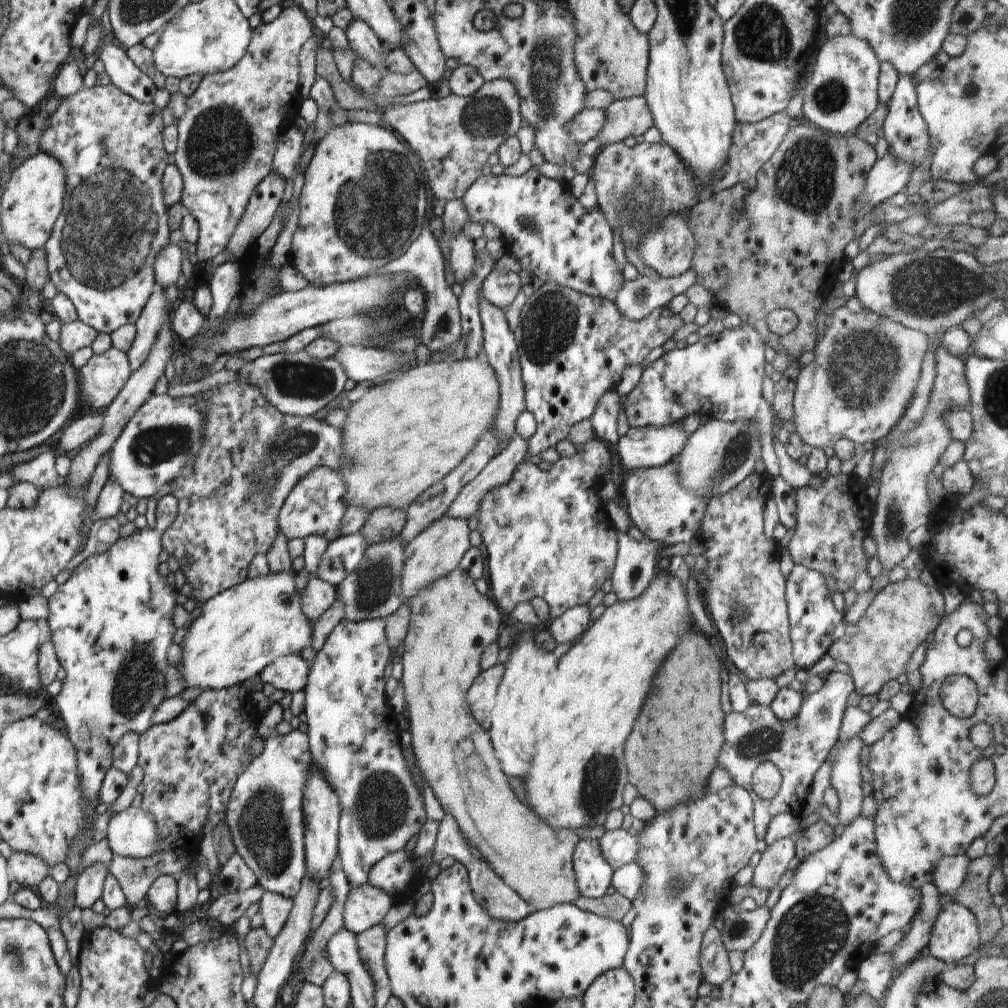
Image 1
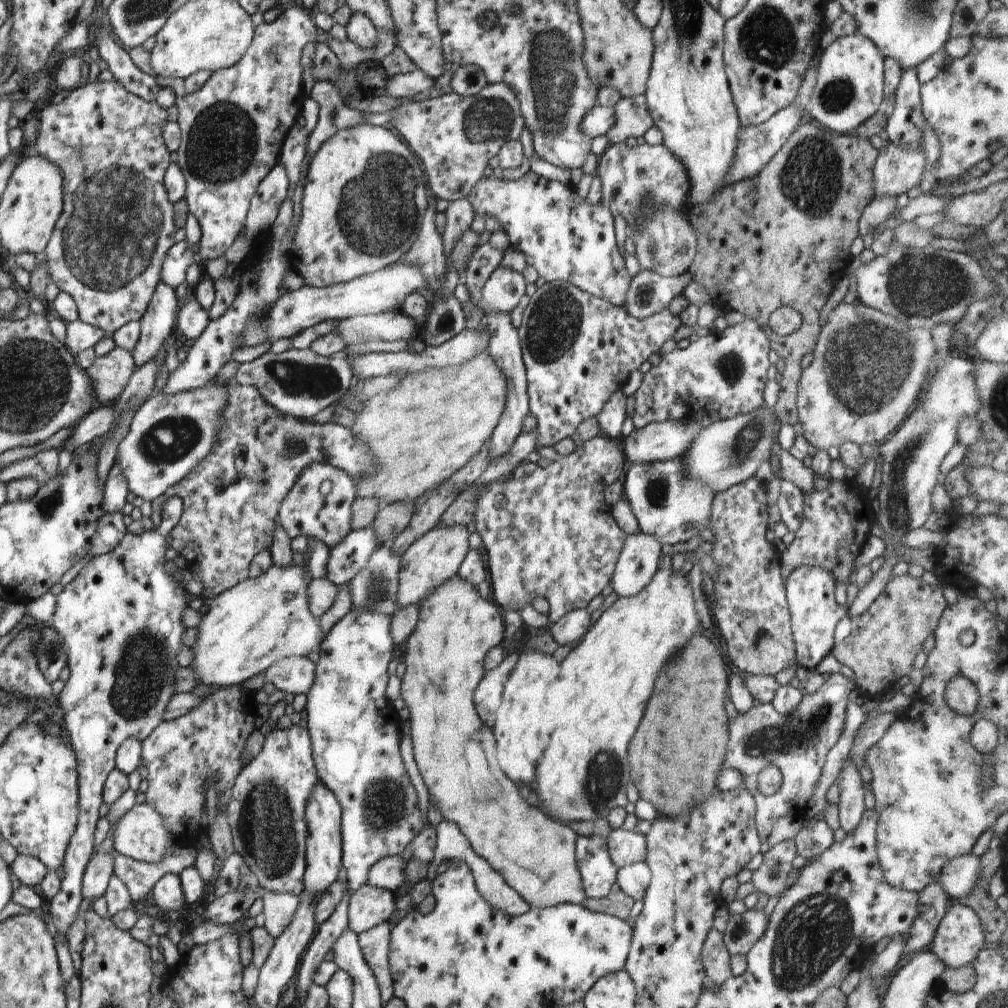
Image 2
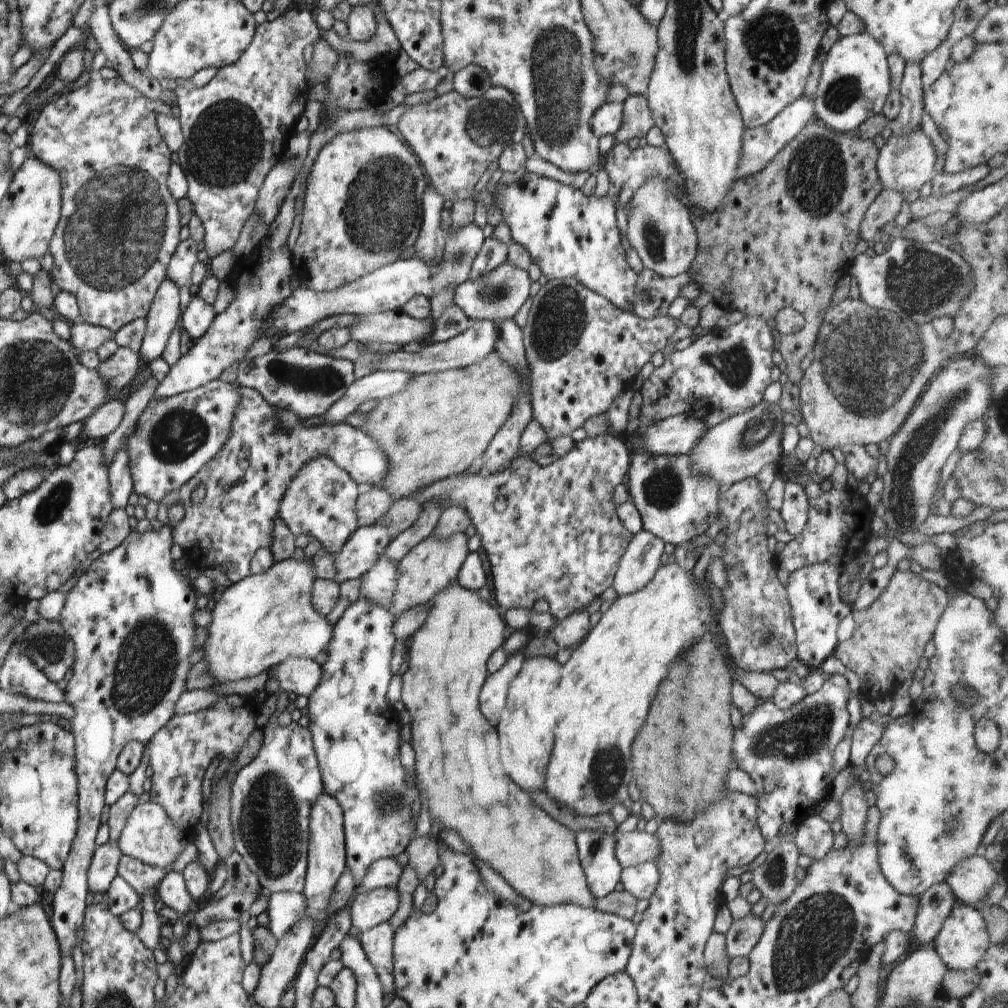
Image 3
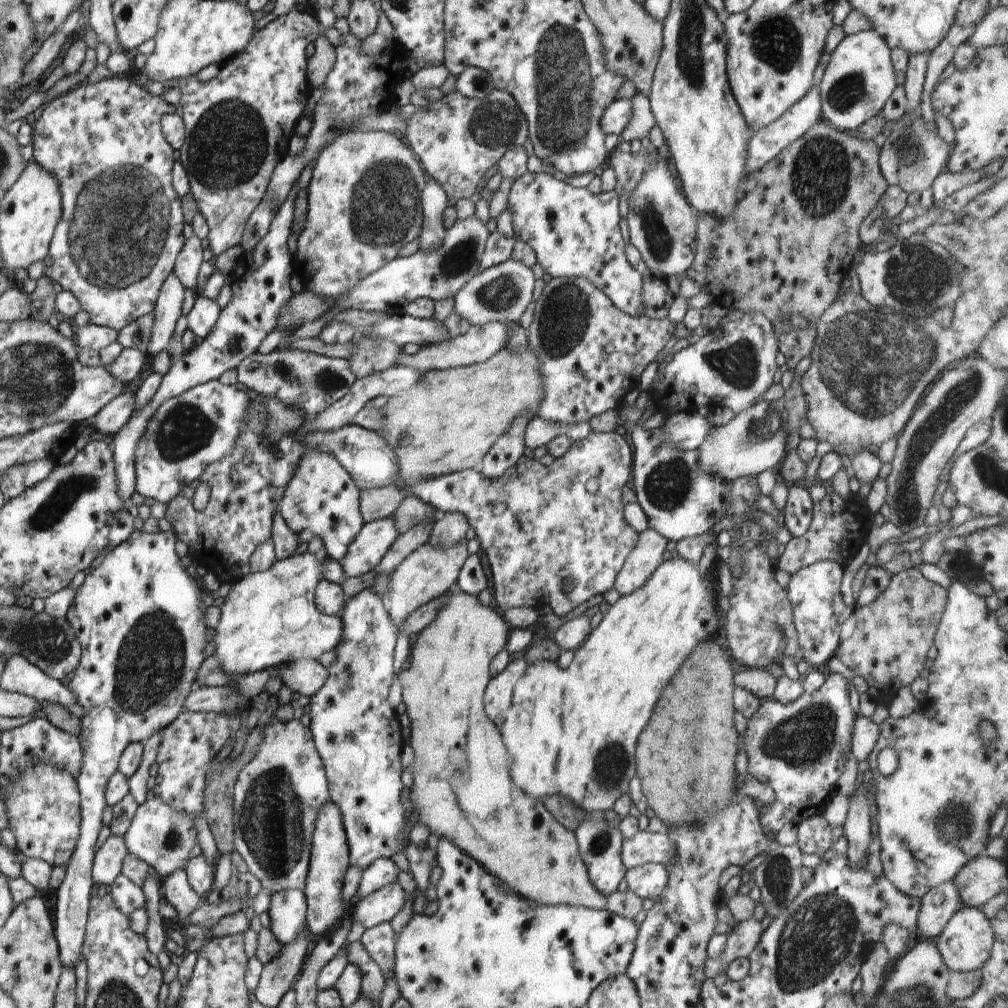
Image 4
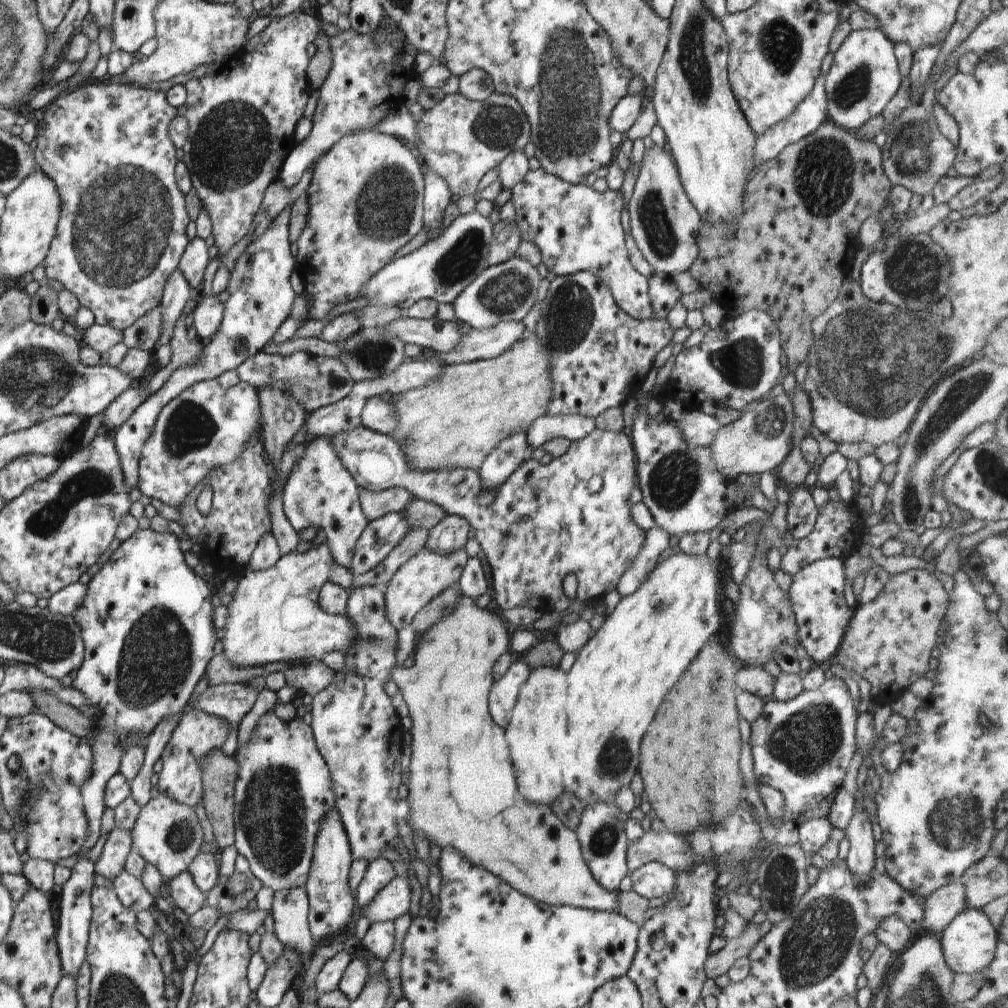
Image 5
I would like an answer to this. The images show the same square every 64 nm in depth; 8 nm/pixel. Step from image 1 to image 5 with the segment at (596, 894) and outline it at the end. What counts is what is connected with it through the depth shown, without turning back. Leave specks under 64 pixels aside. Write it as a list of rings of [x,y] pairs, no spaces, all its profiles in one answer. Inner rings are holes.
[[[614,803],[585,805],[579,826],[574,830],[578,837],[582,856],[596,882],[608,892],[619,891],[620,881],[628,875],[626,850],[629,840],[624,832],[624,821],[618,818],[619,810]]]

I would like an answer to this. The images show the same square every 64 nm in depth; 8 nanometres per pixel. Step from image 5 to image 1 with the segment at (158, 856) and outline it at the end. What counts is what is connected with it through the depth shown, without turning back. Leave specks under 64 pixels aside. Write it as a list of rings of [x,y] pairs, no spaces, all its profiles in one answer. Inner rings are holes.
[[[141,806],[116,811],[109,820],[105,839],[113,854],[123,857],[148,858],[160,851],[158,826]]]

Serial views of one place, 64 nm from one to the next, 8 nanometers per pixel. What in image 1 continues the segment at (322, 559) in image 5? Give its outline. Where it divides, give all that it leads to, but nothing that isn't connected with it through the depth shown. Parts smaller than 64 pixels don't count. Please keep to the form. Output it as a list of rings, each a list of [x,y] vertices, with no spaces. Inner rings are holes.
[[[269,572],[257,579],[224,590],[200,604],[200,615],[192,621],[180,643],[180,670],[186,688],[218,690],[259,676],[276,658],[300,655],[312,642],[312,624],[302,610],[296,574]]]

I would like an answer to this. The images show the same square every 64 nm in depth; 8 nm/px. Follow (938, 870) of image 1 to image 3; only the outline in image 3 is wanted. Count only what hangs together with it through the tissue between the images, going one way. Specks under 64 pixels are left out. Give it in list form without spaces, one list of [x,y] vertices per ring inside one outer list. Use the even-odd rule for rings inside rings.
[[[975,853],[960,860],[944,883],[950,886],[959,902],[975,907],[982,898],[987,898],[992,886],[998,882],[998,876],[1000,873],[990,861]]]

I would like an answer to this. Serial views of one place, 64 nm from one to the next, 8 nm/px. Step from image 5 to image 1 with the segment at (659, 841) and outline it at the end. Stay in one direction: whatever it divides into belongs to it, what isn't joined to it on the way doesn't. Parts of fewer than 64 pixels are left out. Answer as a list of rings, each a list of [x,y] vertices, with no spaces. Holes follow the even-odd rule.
[[[624,828],[613,831],[605,831],[598,838],[598,846],[602,850],[604,860],[614,870],[618,870],[620,866],[628,864],[636,860],[638,856],[638,836],[632,836]]]

